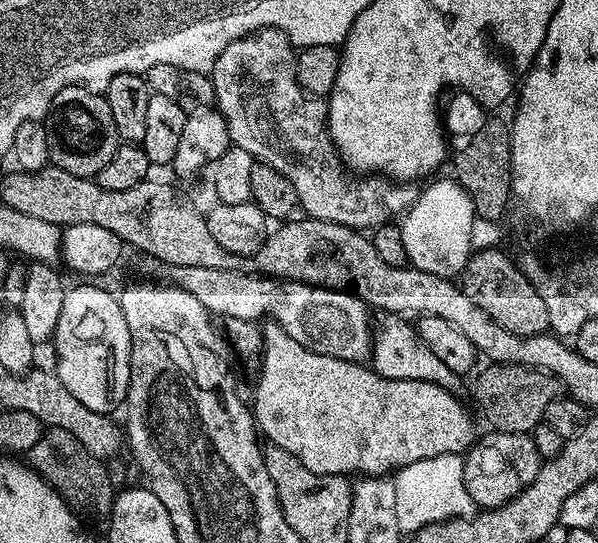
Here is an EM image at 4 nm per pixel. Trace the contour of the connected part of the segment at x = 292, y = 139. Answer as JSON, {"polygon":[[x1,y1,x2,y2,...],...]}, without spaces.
{"polygon":[[263,27,243,39,232,41,232,45,228,45,228,49,216,57,212,72,214,102,216,110,227,123,231,144,247,151,257,162,266,163,288,177,288,181,292,181,292,189,296,189,299,208,311,219,332,221,336,225,355,229,373,229,382,223,397,220,417,201,419,188,410,181,395,181,373,173,355,178,358,179,355,183,346,180,347,168,334,148,330,128,326,125,327,100,320,95,310,95,300,85,296,77,297,60,294,44,275,27]]}

